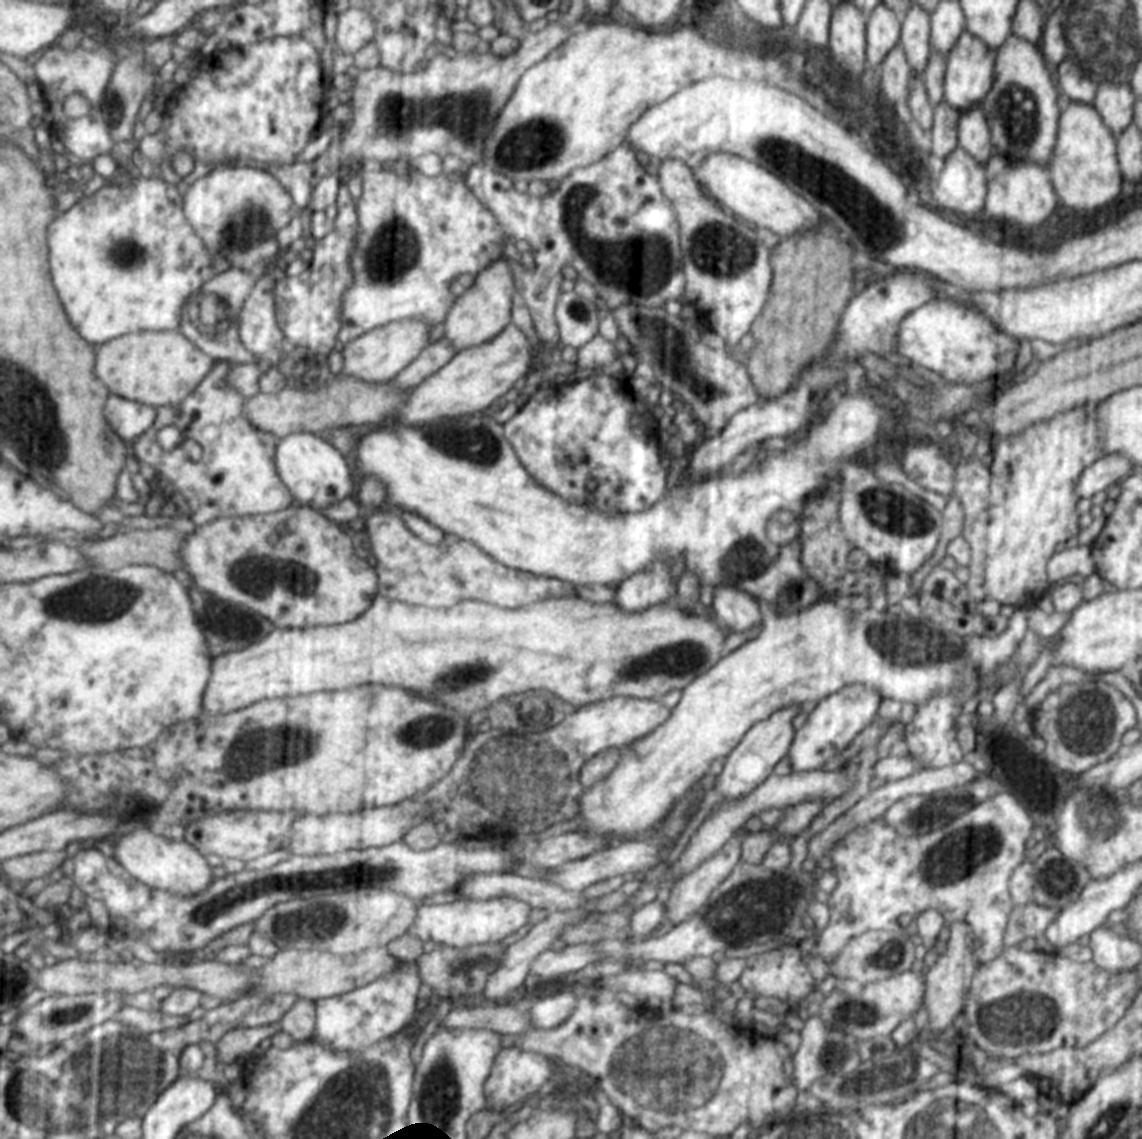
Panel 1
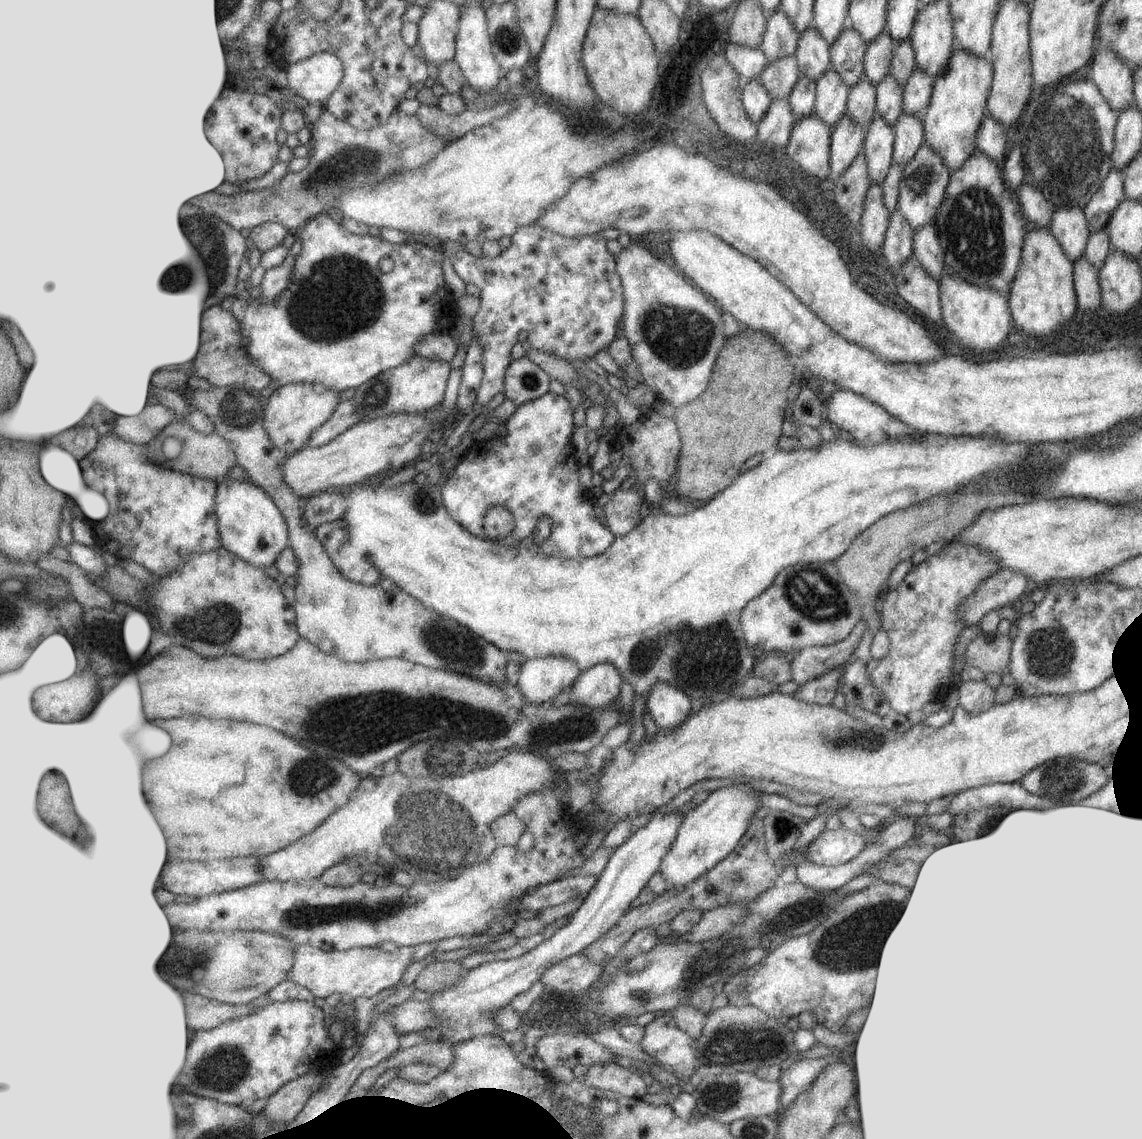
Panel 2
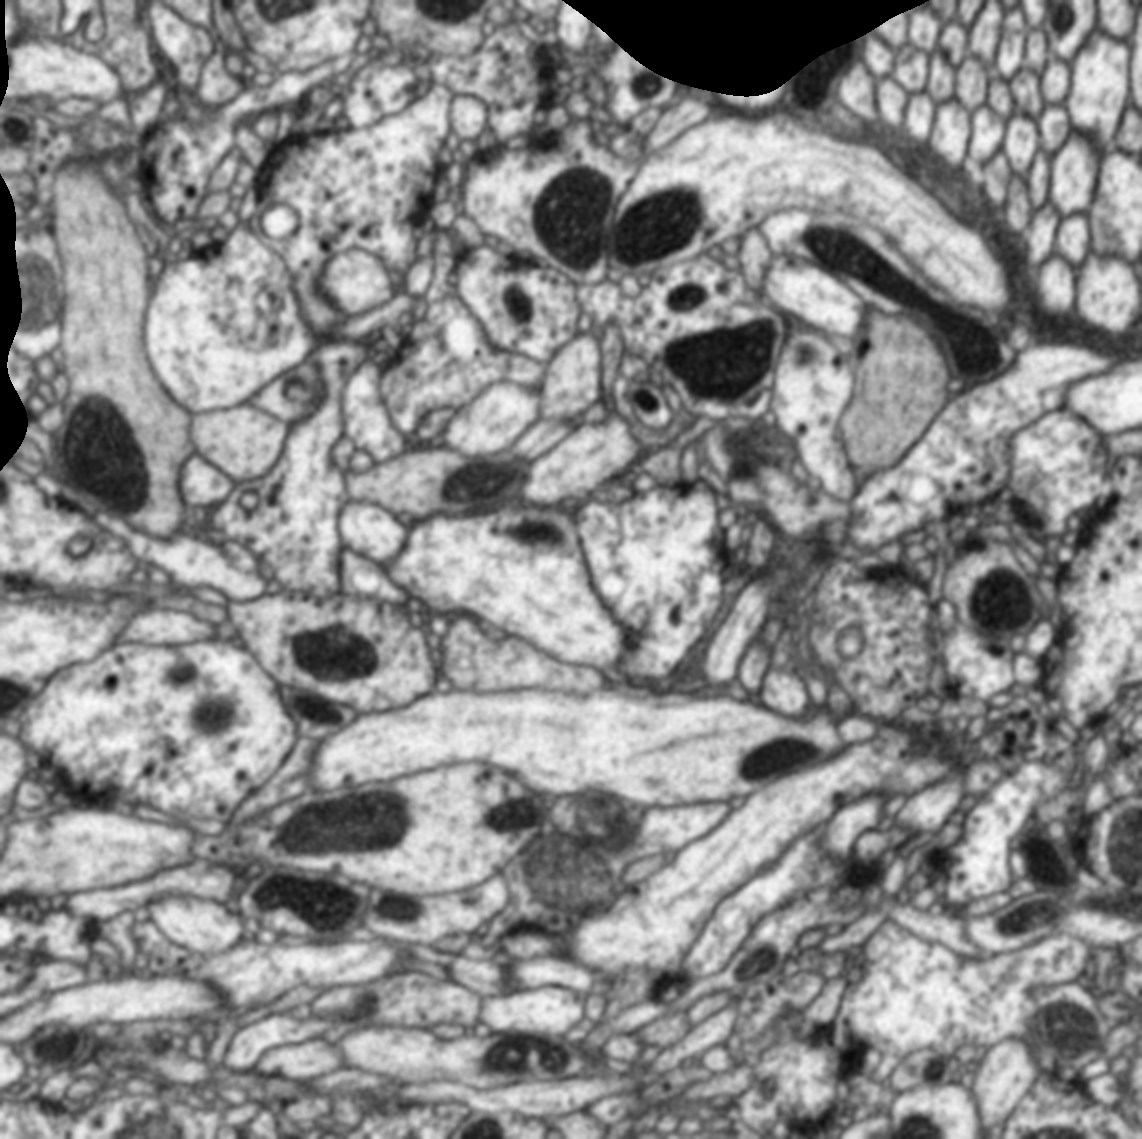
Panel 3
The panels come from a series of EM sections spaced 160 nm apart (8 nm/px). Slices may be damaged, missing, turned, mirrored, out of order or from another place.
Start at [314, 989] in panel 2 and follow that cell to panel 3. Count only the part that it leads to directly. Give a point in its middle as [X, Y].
[551, 1009]

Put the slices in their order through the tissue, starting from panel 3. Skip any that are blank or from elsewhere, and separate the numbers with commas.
3, 1, 2

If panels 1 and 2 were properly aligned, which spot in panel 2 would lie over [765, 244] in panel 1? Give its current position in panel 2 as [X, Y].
[710, 319]

